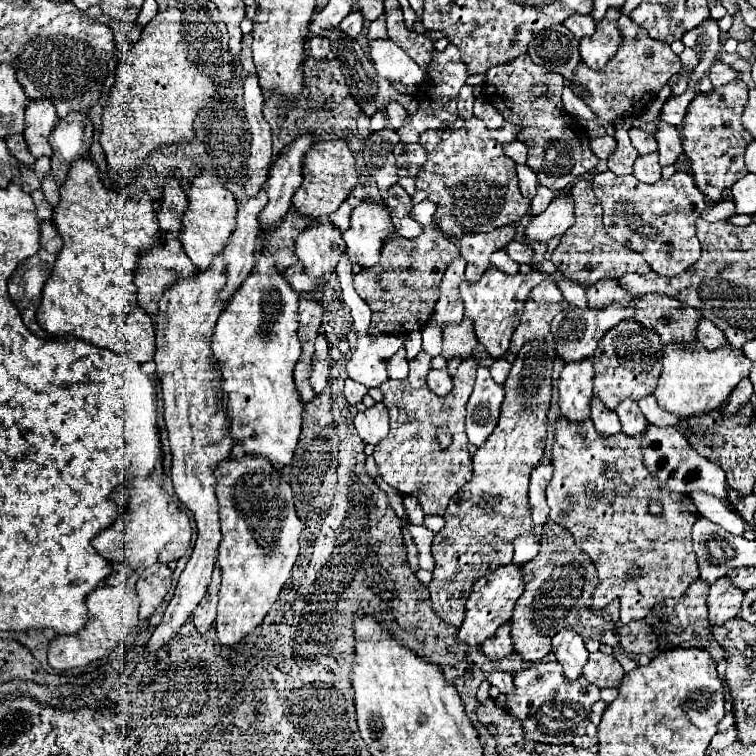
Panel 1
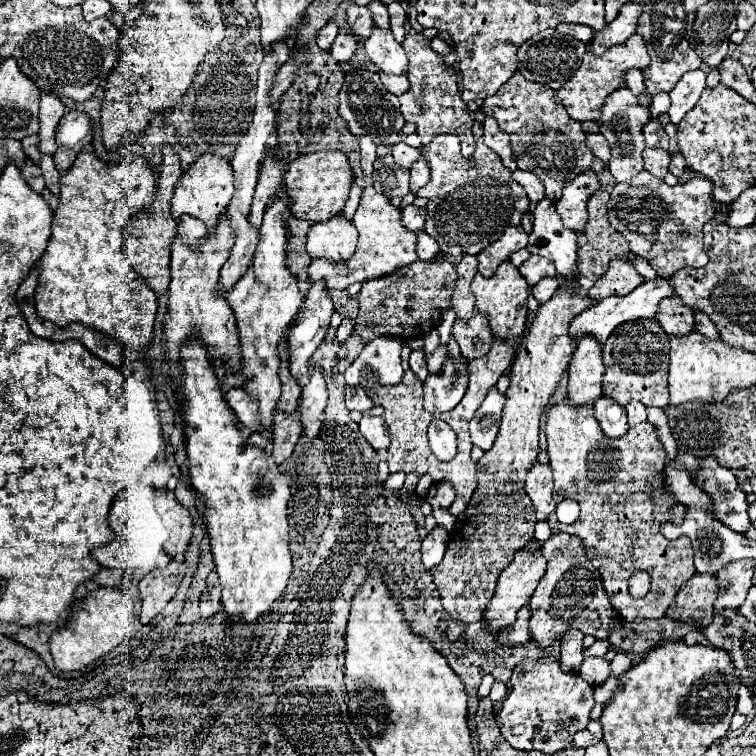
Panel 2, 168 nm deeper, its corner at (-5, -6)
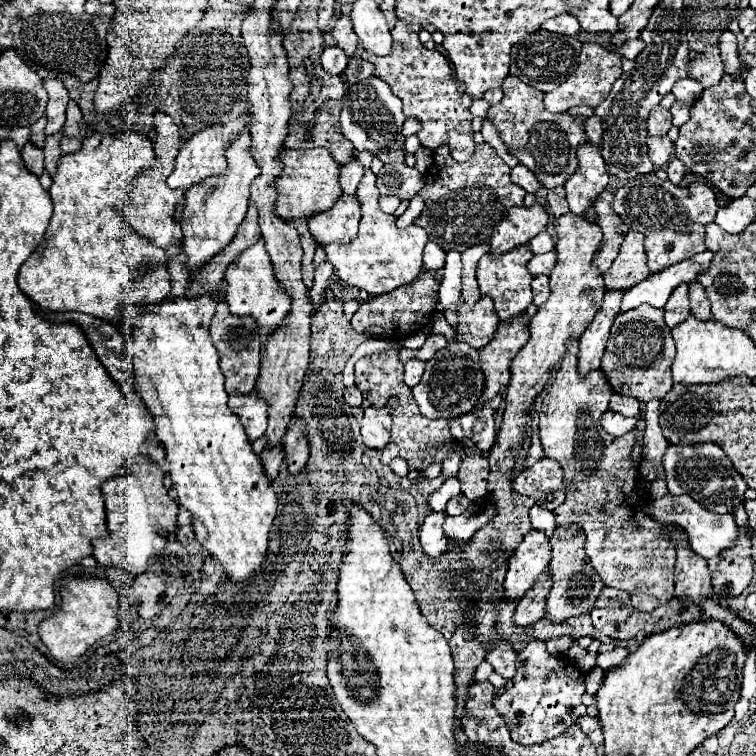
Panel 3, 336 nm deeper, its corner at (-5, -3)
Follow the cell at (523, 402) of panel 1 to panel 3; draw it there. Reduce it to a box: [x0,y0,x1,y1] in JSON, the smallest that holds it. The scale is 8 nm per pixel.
[462,187,604,569]

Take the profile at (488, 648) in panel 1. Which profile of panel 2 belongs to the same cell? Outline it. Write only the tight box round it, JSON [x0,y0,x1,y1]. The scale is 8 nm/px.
[500,604,532,644]

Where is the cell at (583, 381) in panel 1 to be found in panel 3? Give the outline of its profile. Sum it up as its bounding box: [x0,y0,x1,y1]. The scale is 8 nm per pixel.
[578,291,622,377]

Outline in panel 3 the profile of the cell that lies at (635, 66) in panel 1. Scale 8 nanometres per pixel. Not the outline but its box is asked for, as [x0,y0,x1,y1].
[544,37,644,113]

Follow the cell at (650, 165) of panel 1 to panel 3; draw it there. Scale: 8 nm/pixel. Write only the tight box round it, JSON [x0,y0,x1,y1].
[648,137,674,169]

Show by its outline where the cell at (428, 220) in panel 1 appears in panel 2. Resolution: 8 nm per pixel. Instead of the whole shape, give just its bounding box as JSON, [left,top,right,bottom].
[402,206,426,230]

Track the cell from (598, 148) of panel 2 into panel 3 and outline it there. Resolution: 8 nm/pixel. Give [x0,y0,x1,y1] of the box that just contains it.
[586,115,602,145]

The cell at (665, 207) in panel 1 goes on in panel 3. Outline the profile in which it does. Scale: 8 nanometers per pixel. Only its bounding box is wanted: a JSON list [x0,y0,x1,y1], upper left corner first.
[612,173,718,273]

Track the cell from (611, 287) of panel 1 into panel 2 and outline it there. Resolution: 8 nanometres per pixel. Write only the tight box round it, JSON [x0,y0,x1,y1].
[588,258,644,300]

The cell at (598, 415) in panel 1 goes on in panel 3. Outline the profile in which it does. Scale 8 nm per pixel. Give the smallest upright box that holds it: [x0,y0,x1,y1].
[602,411,638,437]

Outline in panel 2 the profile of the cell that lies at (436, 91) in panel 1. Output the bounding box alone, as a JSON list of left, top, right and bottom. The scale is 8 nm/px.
[400,28,474,158]

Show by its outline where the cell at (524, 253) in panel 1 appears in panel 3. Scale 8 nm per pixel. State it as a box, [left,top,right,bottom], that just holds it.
[528,251,556,275]

